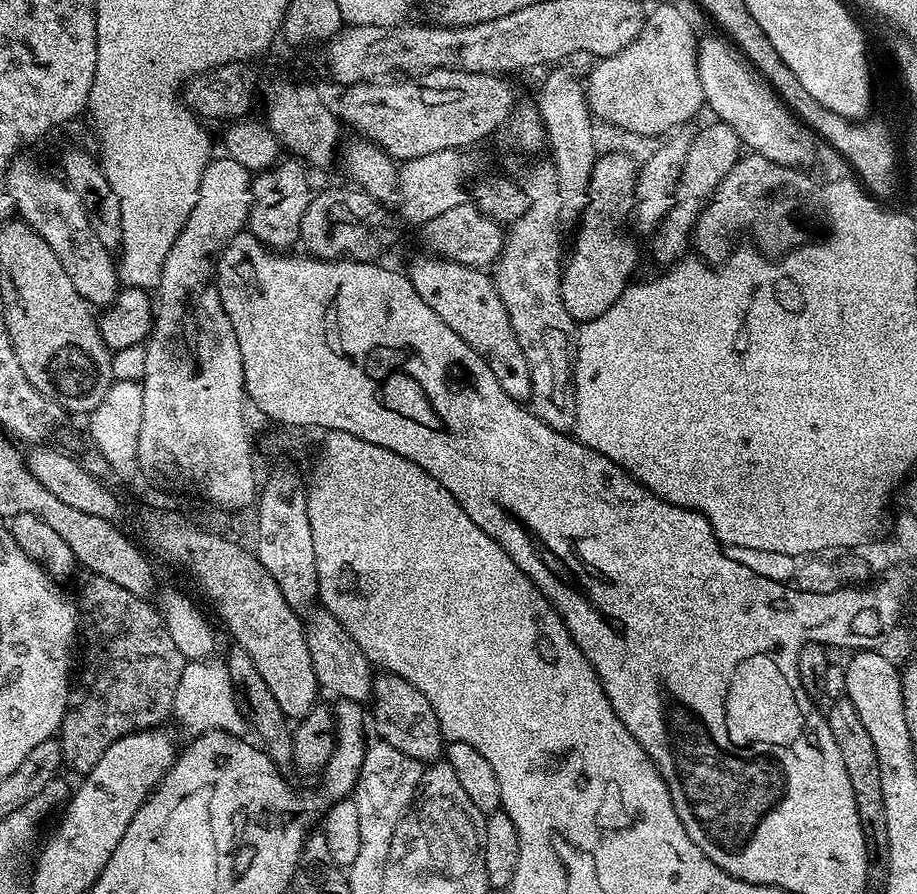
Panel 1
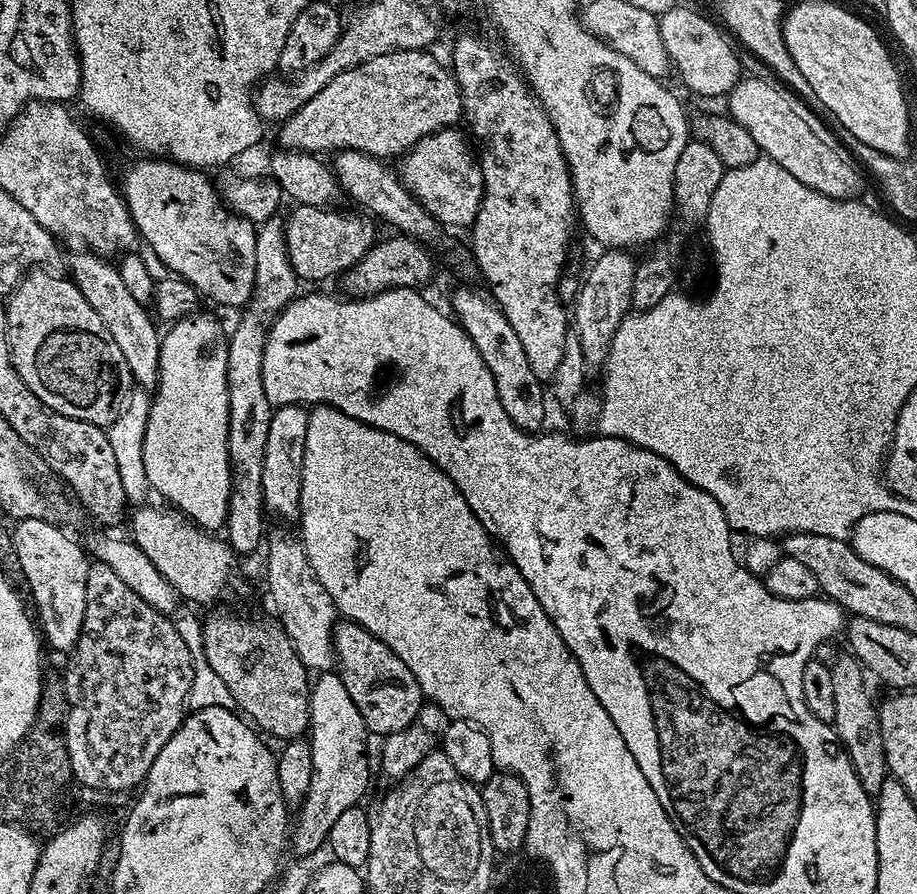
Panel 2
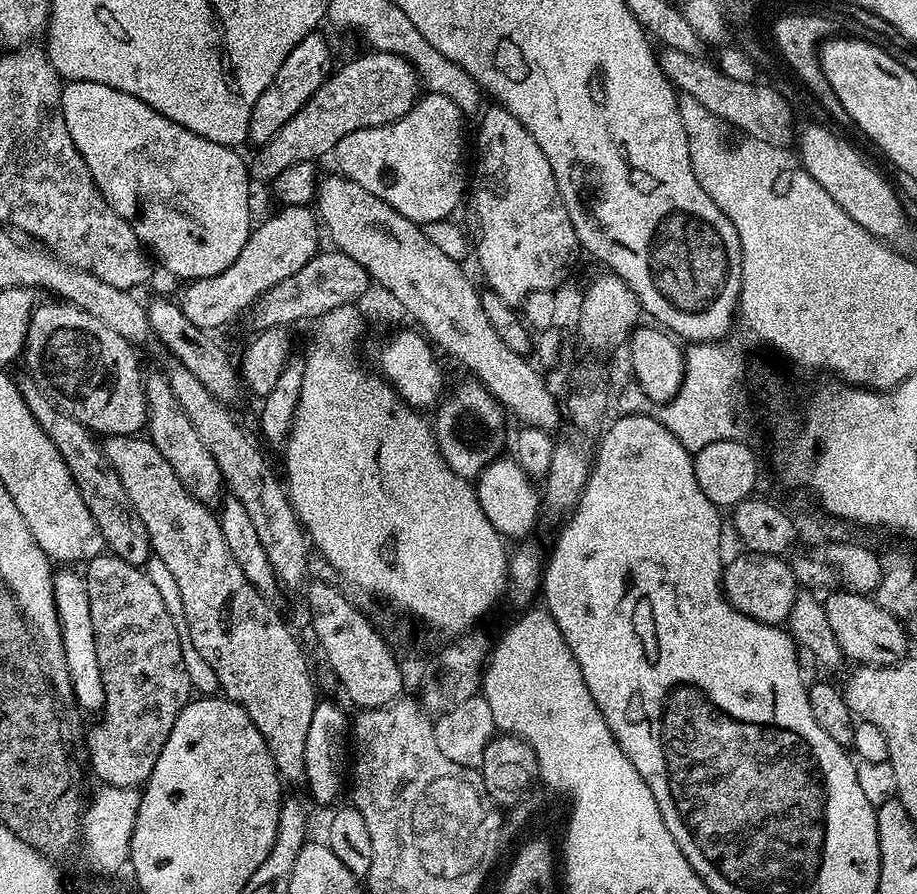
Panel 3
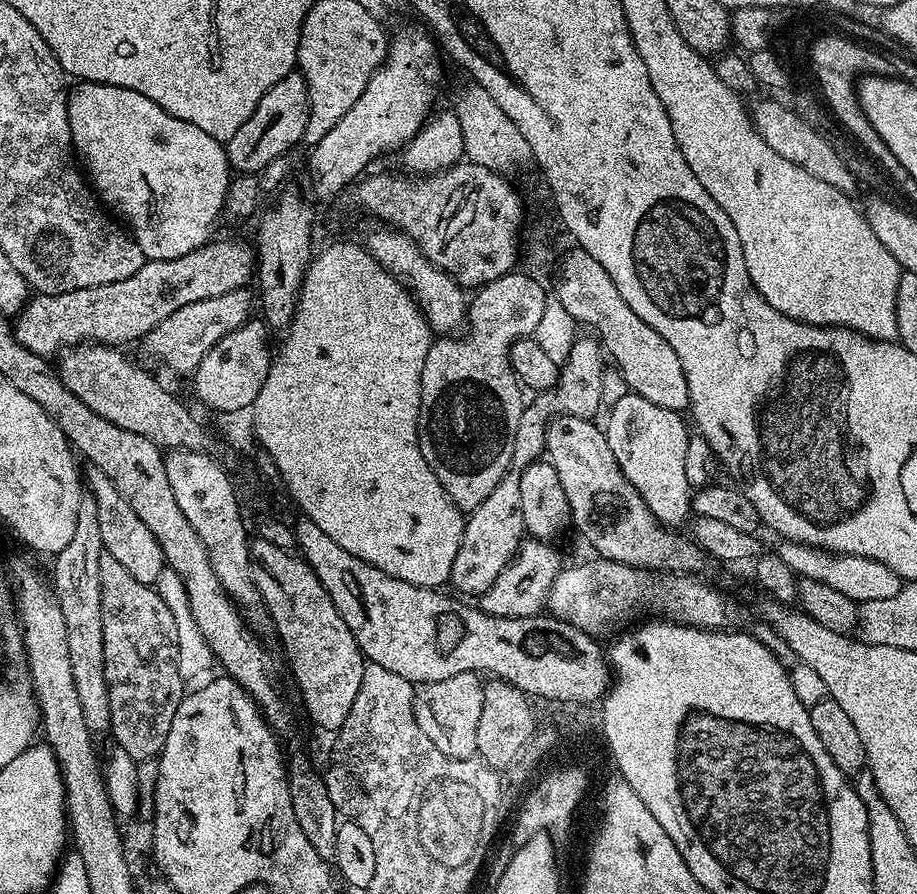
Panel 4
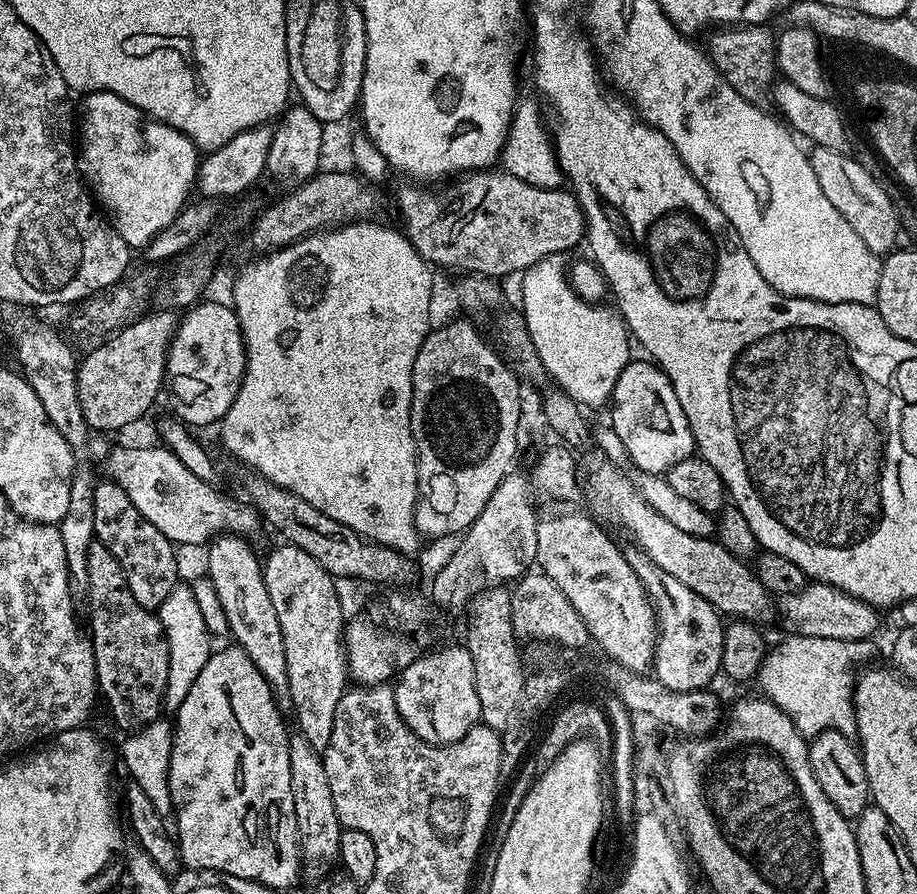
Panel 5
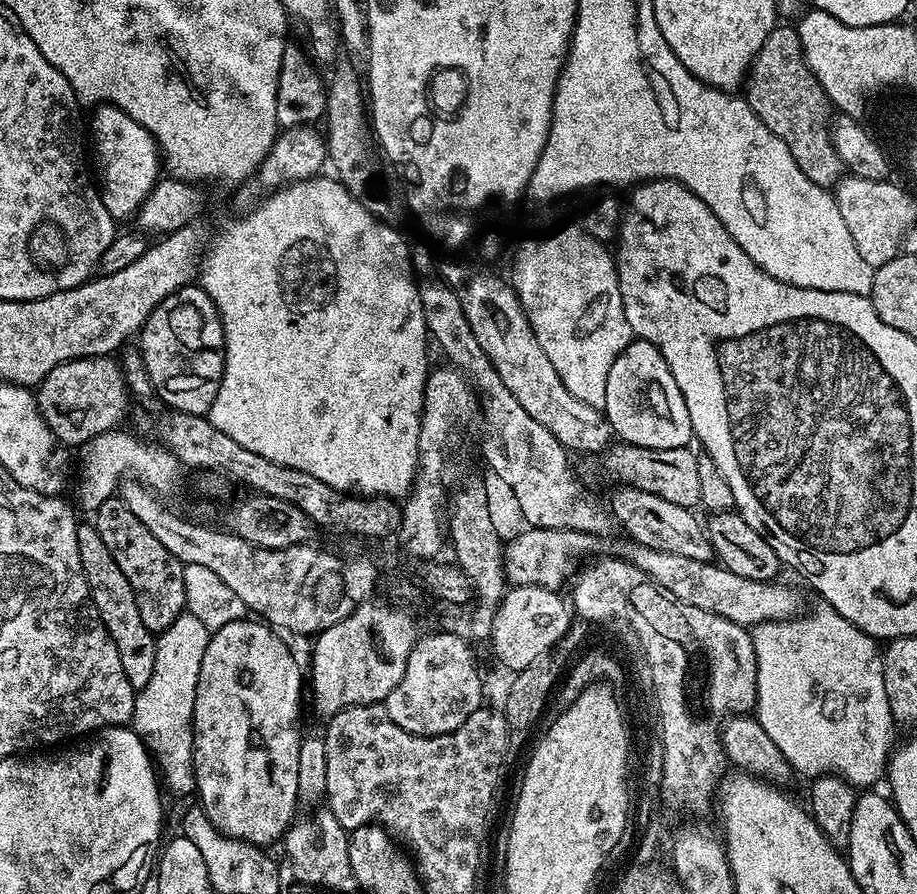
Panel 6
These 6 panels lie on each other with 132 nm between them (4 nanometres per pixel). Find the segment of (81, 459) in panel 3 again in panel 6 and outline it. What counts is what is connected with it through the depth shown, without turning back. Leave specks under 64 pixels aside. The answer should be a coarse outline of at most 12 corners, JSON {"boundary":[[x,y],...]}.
{"boundary":[[113,494],[94,523],[146,630],[185,609],[185,565]]}

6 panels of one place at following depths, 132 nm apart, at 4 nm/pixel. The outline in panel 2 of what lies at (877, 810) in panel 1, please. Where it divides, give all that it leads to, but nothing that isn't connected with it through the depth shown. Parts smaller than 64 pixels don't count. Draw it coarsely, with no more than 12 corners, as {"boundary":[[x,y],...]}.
{"boundary":[[831,661],[831,725],[862,790],[890,773],[864,665]]}

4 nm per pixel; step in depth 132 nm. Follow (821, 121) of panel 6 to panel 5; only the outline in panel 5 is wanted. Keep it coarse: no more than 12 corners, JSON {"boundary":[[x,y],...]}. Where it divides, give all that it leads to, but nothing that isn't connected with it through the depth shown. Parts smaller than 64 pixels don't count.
{"boundary":[[724,26],[706,55],[722,78],[760,102],[776,67],[764,26]]}

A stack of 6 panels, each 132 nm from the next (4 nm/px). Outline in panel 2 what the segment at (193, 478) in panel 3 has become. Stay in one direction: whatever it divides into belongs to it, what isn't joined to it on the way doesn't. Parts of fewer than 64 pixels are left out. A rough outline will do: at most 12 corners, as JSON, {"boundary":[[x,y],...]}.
{"boundary":[[76,250],[72,283],[106,322],[135,387],[160,381],[157,325],[120,269]]}

